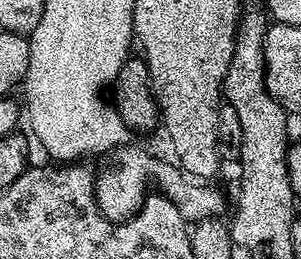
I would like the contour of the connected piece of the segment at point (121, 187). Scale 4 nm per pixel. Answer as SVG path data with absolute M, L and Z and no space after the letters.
M135 144L120 147L111 155L112 163L101 174L95 175L96 210L111 222L126 222L139 214L144 200L155 187L178 208L178 212L189 224L201 222L206 218L219 219L224 210L224 198L212 187L200 180L193 180L171 161L159 162L152 154L139 150Z

